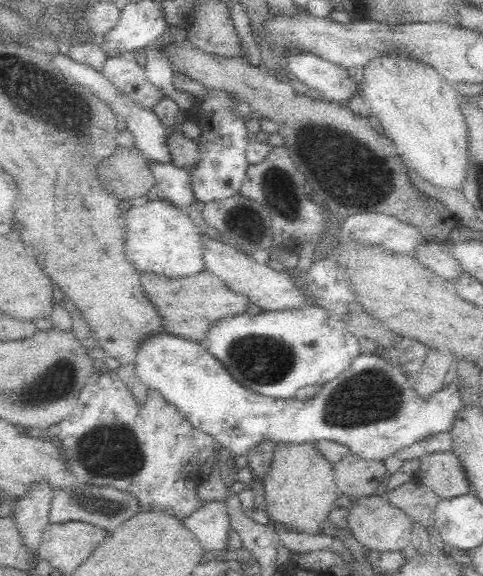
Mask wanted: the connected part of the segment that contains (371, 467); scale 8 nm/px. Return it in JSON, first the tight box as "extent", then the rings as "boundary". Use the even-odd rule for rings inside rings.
{"extent":[334,452,388,496],"boundary":[[[352,452],[334,465],[334,474],[339,490],[349,496],[354,494],[358,496],[370,496],[370,494],[374,494],[374,491],[380,484],[386,483],[384,475],[387,472],[388,470],[382,460],[366,460]]]}

